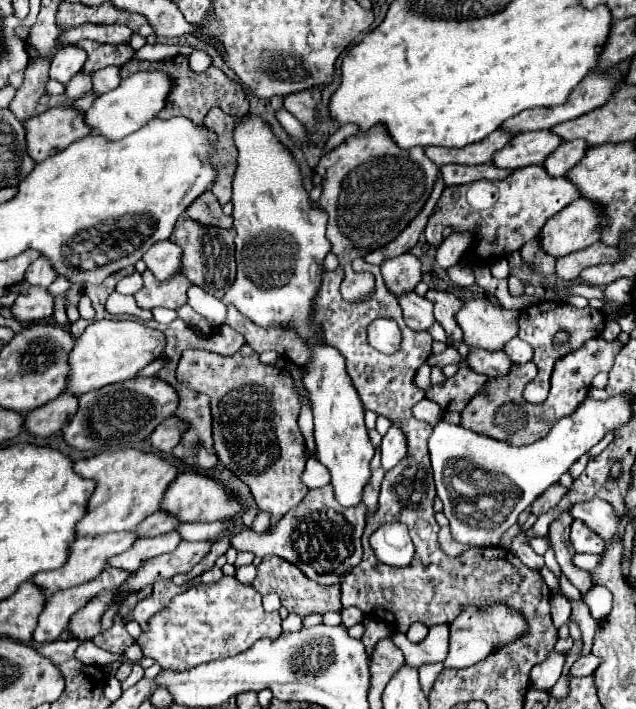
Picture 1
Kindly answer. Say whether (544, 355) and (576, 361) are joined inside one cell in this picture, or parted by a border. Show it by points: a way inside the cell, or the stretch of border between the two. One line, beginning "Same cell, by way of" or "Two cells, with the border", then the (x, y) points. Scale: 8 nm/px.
Two cells, with the border (548, 396), (550, 392), (550, 379), (557, 360), (560, 360), (564, 355), (572, 351), (578, 350), (587, 340), (601, 335)

